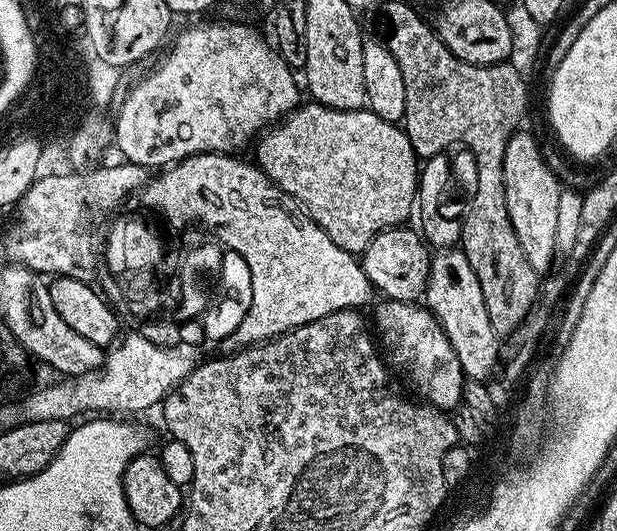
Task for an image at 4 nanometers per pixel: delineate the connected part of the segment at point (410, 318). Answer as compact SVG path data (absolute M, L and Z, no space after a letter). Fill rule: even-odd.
M384 300L381 303L376 310L374 330L378 335L379 345L390 362L392 357L391 365L396 365L402 373L408 374L409 380L416 385L416 390L420 393L417 395L431 405L441 408L460 406L466 375L436 315L423 305L411 302Z

